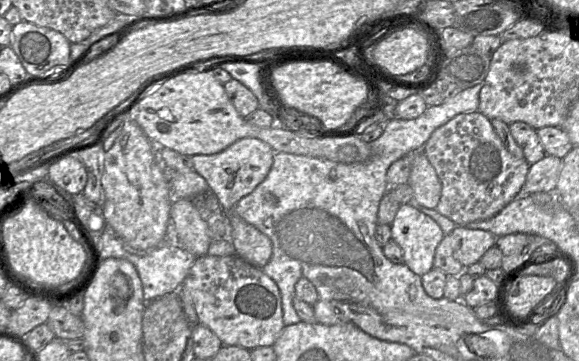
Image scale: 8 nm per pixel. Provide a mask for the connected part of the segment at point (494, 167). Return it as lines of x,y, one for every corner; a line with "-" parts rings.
481,112
460,113
437,128
422,148
441,182
441,197
435,208
457,226
486,220
499,213
507,204
523,193
530,165
525,158
512,155
496,134
491,120

